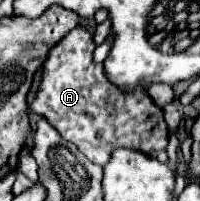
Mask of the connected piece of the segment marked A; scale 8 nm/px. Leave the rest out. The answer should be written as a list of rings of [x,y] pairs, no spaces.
[[[82,27],[70,31],[66,39],[52,47],[42,69],[42,83],[36,101],[30,105],[30,111],[46,117],[50,125],[66,137],[66,141],[78,145],[80,153],[96,165],[104,167],[112,151],[118,147],[138,149],[162,163],[168,163],[168,131],[162,109],[152,103],[142,87],[132,93],[124,93],[116,85],[108,83],[104,67],[92,61],[94,49],[96,45],[92,41],[92,33]]]

